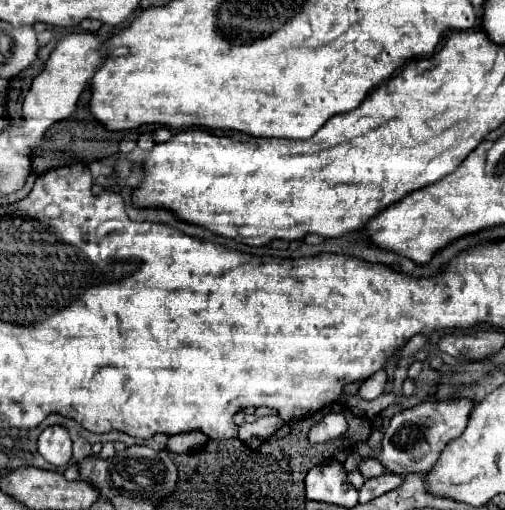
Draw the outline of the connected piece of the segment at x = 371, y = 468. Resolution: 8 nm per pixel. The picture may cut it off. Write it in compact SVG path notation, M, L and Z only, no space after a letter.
M371 458L361 460L361 462L359 462L359 466L357 466L357 470L363 474L363 478L375 478L375 476L385 474L385 468L383 468L379 462L371 460Z

